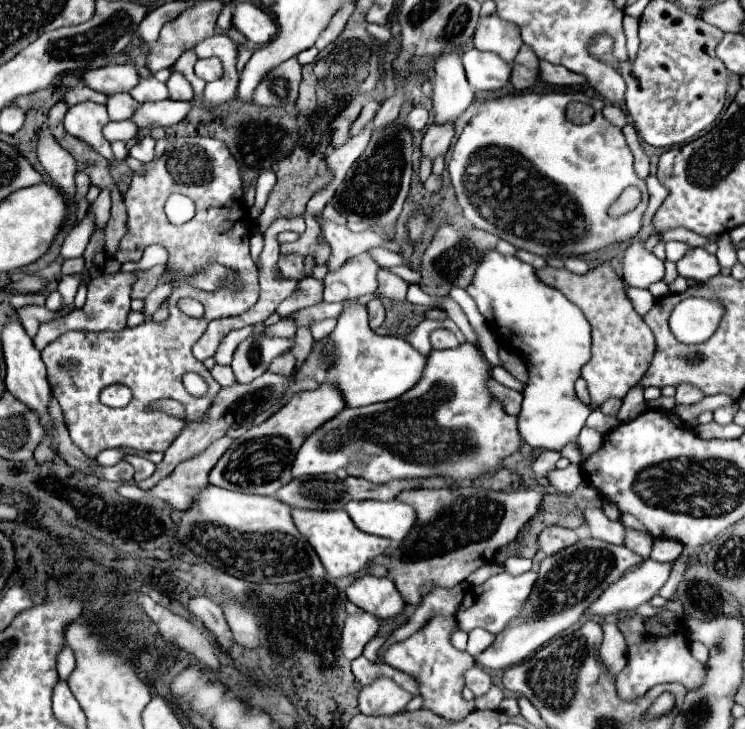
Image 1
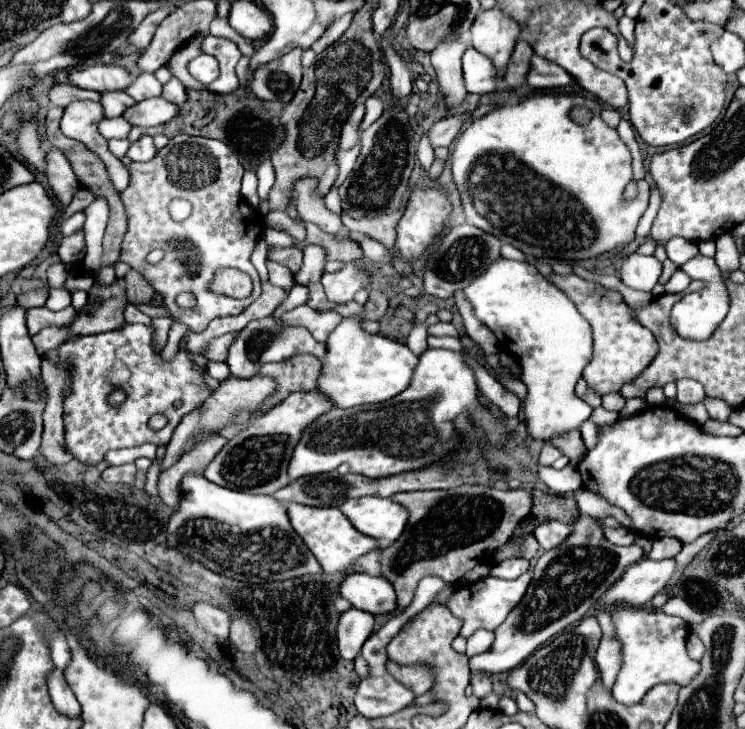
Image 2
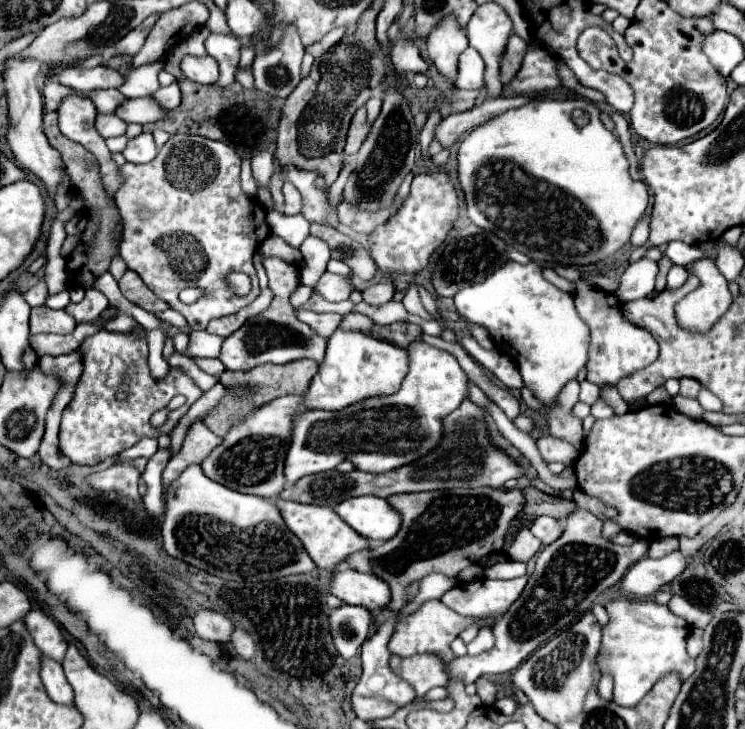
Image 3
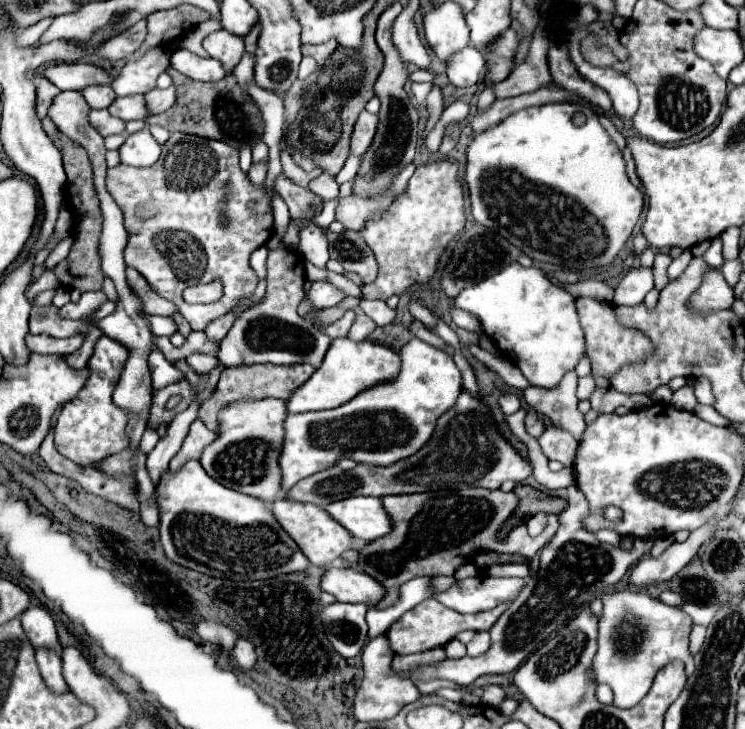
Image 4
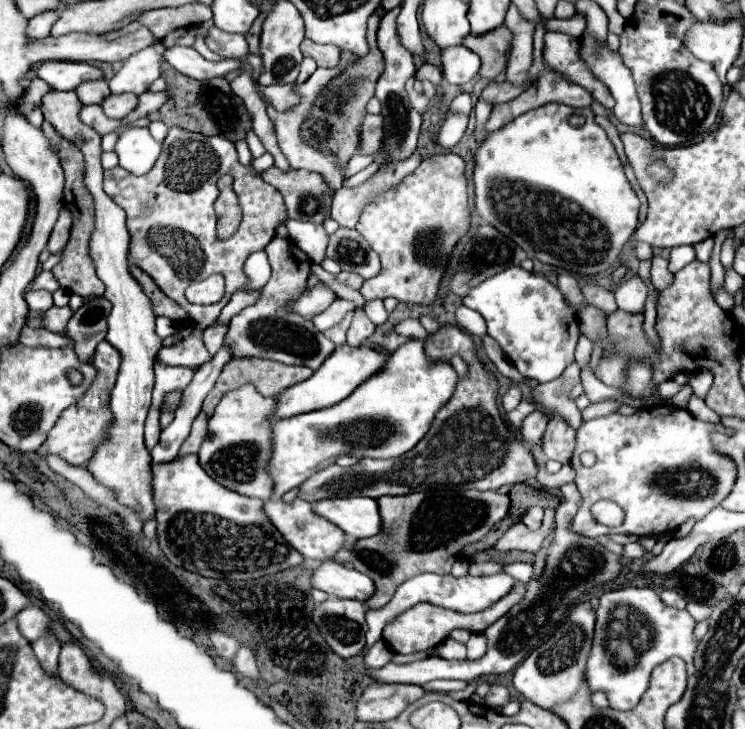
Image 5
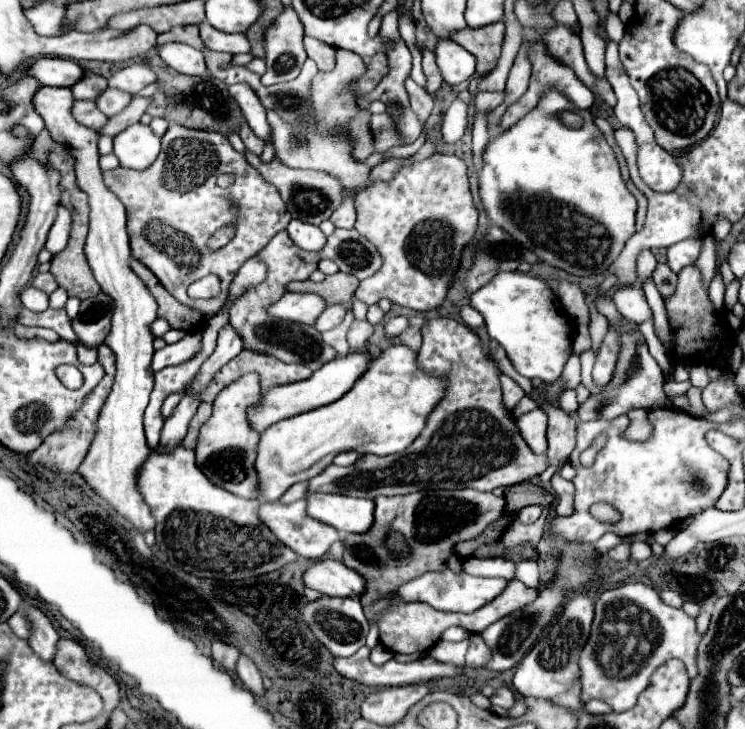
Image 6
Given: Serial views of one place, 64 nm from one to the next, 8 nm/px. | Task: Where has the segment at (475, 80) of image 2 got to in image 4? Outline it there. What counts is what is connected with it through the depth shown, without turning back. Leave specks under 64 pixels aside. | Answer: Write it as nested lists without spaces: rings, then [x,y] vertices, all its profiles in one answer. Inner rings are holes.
[[[466,46],[464,50],[452,54],[446,62],[446,74],[450,84],[454,86],[474,86],[482,80],[484,72],[484,56],[472,48]]]

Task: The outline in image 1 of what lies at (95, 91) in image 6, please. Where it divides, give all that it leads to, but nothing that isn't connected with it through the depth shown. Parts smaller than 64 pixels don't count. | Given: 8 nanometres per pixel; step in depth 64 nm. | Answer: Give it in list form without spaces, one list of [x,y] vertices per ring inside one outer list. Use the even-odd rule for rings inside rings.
[[[126,92],[112,94],[112,96],[108,96],[108,102],[106,102],[110,120],[128,120],[128,118],[132,118],[132,114],[138,106],[140,104],[136,100],[132,100],[132,96]]]

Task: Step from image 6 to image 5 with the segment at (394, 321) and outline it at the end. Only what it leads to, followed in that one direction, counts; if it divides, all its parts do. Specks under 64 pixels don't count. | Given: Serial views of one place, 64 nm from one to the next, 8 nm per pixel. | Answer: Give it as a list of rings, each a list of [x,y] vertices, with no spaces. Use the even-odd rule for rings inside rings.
[[[406,318],[406,320],[400,320],[396,326],[394,326],[394,332],[398,332],[400,336],[406,336],[406,338],[420,338],[424,340],[428,334],[426,330],[422,328],[422,324],[414,318]]]

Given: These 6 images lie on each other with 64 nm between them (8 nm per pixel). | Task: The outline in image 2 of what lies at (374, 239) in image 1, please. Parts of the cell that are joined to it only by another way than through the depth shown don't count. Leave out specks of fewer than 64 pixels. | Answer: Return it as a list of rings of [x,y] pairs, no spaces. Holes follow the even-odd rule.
[[[298,180],[296,194],[298,194],[298,216],[302,220],[314,222],[324,232],[348,238],[348,230],[344,228],[340,216],[336,212],[330,212],[324,204],[324,196],[316,192],[316,180]]]

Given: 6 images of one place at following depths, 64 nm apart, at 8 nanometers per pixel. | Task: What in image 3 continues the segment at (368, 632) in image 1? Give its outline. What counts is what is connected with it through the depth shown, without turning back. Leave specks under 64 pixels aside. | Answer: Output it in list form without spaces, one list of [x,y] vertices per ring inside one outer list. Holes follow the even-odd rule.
[[[342,604],[330,612],[330,634],[336,650],[344,658],[352,658],[360,652],[360,646],[370,632],[370,612],[364,606]]]

